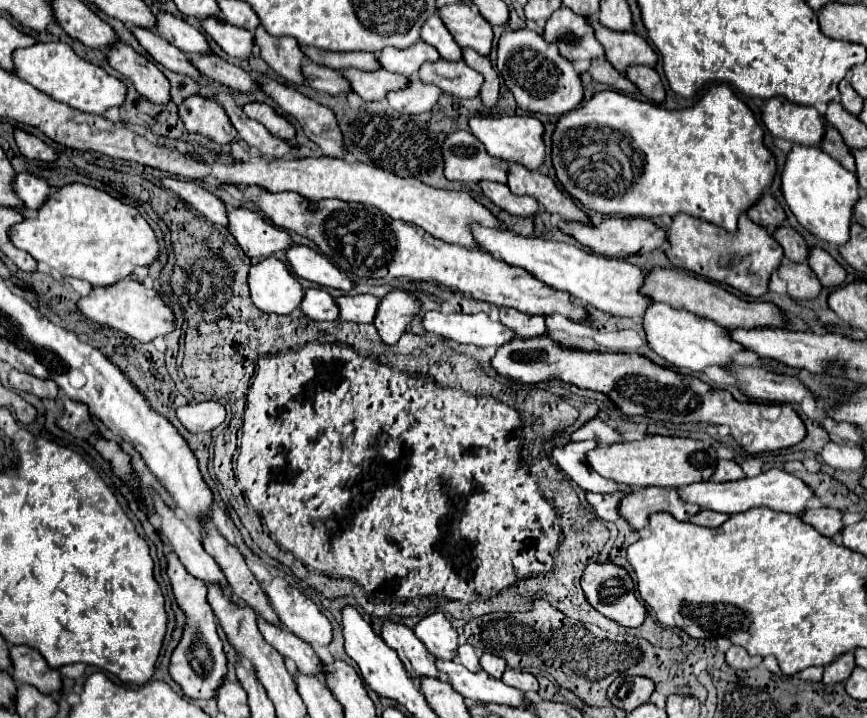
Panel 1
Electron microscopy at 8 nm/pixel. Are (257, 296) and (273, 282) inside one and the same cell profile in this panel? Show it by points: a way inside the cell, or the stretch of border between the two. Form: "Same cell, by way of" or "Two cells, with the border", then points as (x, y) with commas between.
Same cell, by way of (267, 292)

